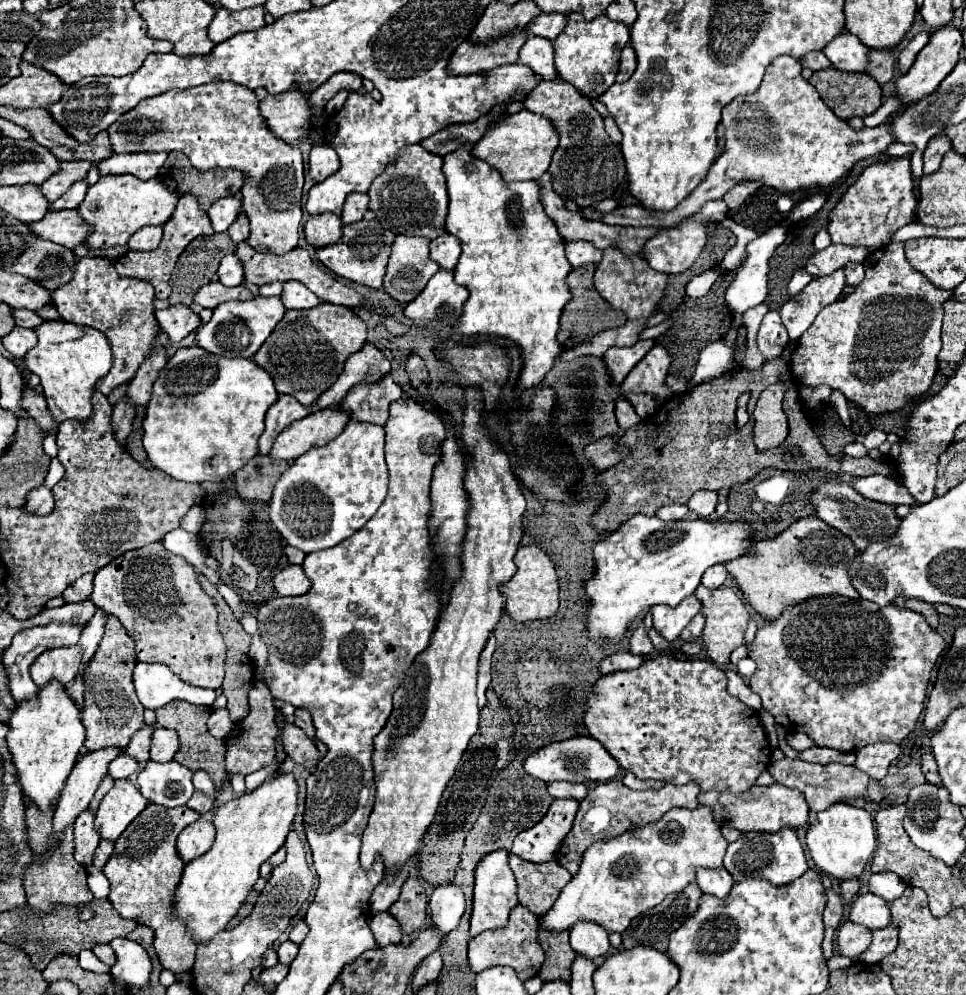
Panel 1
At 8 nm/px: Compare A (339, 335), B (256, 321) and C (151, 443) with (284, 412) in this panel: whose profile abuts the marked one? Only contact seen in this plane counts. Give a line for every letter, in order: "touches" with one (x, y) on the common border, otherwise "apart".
A: touches (295, 399)
B: apart
C: touches (264, 423)

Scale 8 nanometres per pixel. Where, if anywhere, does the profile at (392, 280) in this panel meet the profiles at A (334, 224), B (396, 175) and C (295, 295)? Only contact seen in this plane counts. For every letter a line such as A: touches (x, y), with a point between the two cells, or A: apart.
A: apart
B: touches (414, 235)
C: apart

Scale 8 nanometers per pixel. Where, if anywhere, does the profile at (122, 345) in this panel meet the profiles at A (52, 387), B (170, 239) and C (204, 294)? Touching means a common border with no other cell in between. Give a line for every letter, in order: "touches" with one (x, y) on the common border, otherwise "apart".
A: touches (103, 335)
B: touches (134, 278)
C: apart

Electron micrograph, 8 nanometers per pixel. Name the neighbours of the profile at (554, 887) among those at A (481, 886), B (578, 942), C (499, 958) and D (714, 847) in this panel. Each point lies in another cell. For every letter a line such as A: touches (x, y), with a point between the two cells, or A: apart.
A: touches (514, 876)
B: apart
C: touches (528, 909)
D: touches (556, 899)

